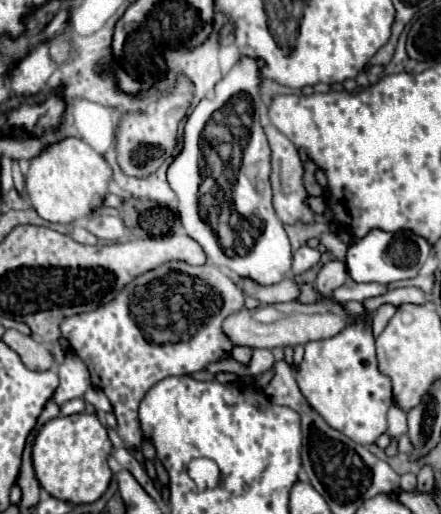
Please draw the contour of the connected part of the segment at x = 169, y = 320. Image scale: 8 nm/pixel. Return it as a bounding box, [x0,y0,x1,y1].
[61,261,245,465]

